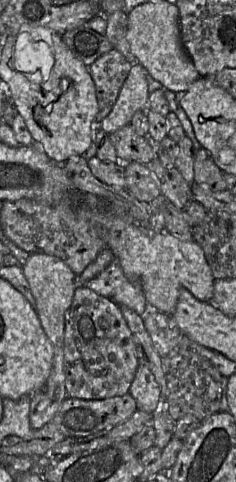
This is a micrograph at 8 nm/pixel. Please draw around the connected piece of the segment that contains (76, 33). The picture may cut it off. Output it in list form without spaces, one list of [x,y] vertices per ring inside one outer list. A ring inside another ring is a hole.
[[[85,26],[64,32],[62,39],[73,55],[87,67],[100,56],[114,49],[105,35]]]

